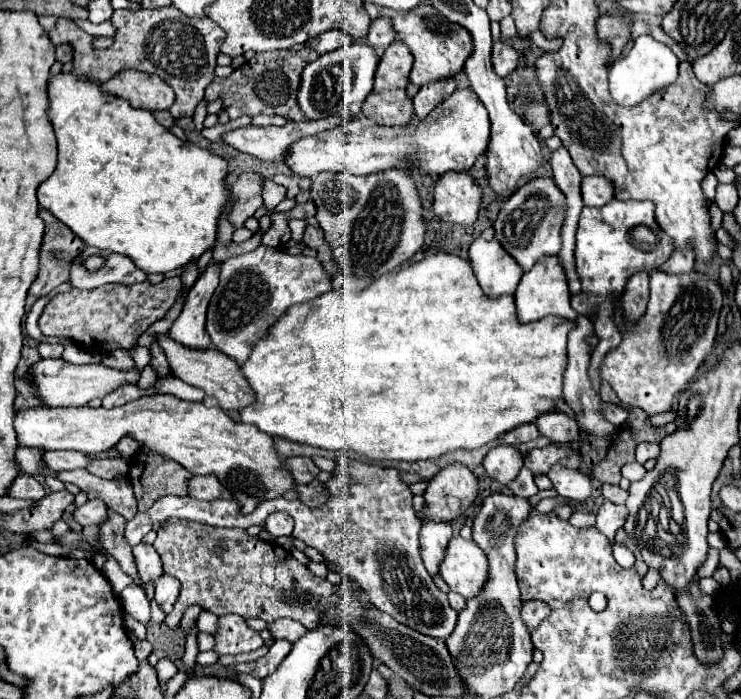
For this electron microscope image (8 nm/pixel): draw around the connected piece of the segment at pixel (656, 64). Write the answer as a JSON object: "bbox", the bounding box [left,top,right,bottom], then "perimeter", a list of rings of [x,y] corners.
{"bbox":[608,36,680,108],"perimeter":[[[638,36],[634,40],[632,50],[628,56],[618,58],[608,72],[608,82],[610,82],[610,96],[618,106],[632,108],[640,104],[642,100],[650,98],[654,92],[670,86],[678,78],[678,64],[680,60],[676,54],[662,42],[656,42],[650,36]]]}

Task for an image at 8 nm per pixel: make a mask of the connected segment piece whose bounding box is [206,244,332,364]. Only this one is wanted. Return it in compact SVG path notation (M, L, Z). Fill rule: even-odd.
M260 244L256 250L252 250L248 254L232 256L222 264L220 284L210 300L210 306L208 306L206 332L212 340L212 344L220 352L228 354L230 358L238 360L238 364L242 364L250 356L250 346L256 340L260 340L262 336L266 336L268 326L274 320L278 320L278 316L282 316L292 304L312 300L328 290L332 290L332 276L326 274L326 270L322 268L322 262L318 258L304 256L304 254L292 256L292 254L284 254L280 248L268 248L268 246Z

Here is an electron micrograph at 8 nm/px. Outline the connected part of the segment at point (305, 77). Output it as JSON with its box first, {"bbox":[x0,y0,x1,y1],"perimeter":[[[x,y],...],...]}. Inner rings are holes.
{"bbox":[298,42,378,120],"perimeter":[[[350,42],[338,52],[328,52],[312,64],[308,64],[300,76],[298,106],[308,120],[320,120],[332,114],[348,110],[348,104],[362,102],[372,92],[374,72],[378,66],[378,56],[368,44]]]}

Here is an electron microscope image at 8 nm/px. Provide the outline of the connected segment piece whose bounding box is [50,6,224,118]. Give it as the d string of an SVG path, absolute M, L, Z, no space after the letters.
M174 6L162 8L138 8L138 10L114 10L110 18L116 28L114 44L110 48L94 48L92 34L84 32L72 20L58 18L56 28L50 32L54 44L70 44L74 48L74 74L86 74L96 82L106 82L120 74L120 68L138 68L146 74L156 74L168 82L176 92L176 102L169 112L174 118L194 116L196 106L204 98L206 86L214 80L214 66L220 46L224 42L224 32L210 18L194 20L182 16Z

